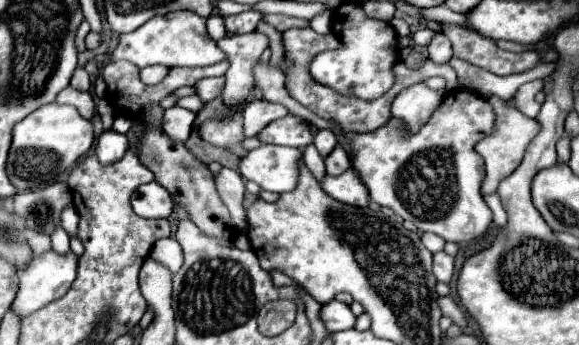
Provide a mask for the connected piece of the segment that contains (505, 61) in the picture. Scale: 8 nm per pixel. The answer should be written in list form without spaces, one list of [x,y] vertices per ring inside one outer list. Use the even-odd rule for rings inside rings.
[[[448,25],[442,31],[446,33],[446,37],[452,43],[454,57],[464,59],[464,61],[468,61],[476,67],[482,67],[486,71],[492,71],[496,75],[522,73],[540,63],[538,53],[502,51],[492,39],[486,39],[468,27]]]

